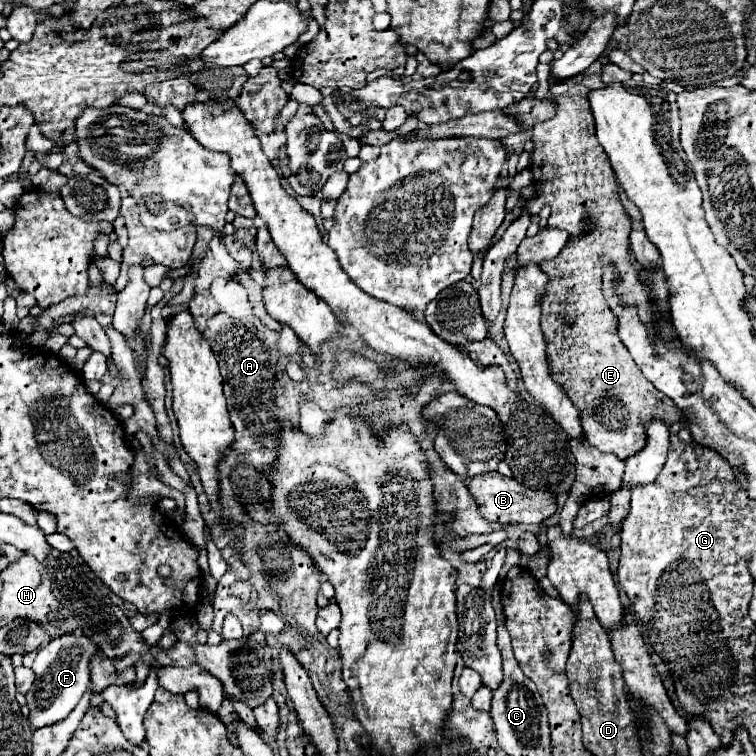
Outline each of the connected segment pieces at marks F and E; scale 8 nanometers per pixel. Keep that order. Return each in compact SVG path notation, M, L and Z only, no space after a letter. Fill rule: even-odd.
M62 635L60 639L52 639L46 647L42 647L34 659L32 671L36 673L34 687L26 693L28 709L30 709L30 725L32 729L54 725L66 719L82 695L88 691L88 663L96 645L88 637Z
M596 59L588 69L570 79L548 79L550 91L546 97L556 103L556 115L532 129L534 151L530 155L530 171L536 185L536 205L552 207L548 227L578 227L584 213L592 215L592 231L588 235L572 237L558 257L540 263L540 269L548 275L540 307L552 379L580 411L586 441L604 453L628 459L636 451L642 451L646 443L646 419L664 419L668 425L684 419L680 419L680 411L676 411L672 399L664 399L664 395L648 383L628 355L624 343L620 343L616 335L616 317L602 295L602 269L608 263L616 263L620 275L616 289L622 299L640 311L644 323L652 319L648 291L638 281L638 273L628 253L632 219L618 199L616 175L608 163L608 155L604 155L596 139L592 113L588 111L588 91L592 87L602 87L600 75L602 61ZM564 319L572 319L574 325L564 325Z

